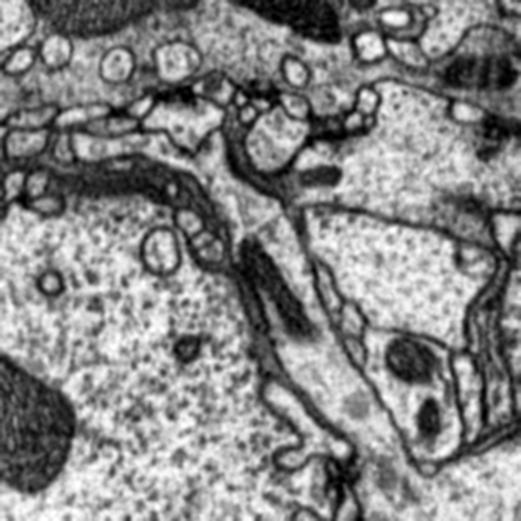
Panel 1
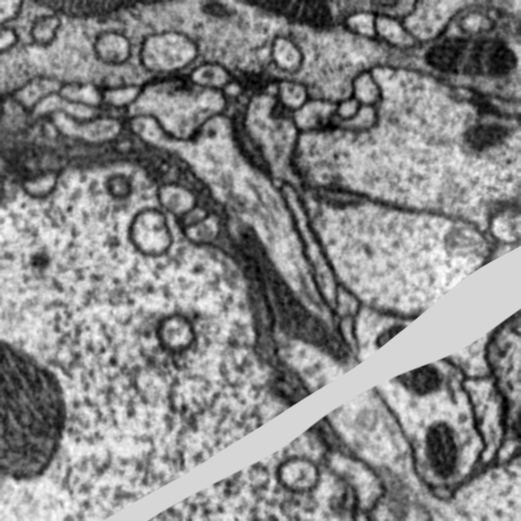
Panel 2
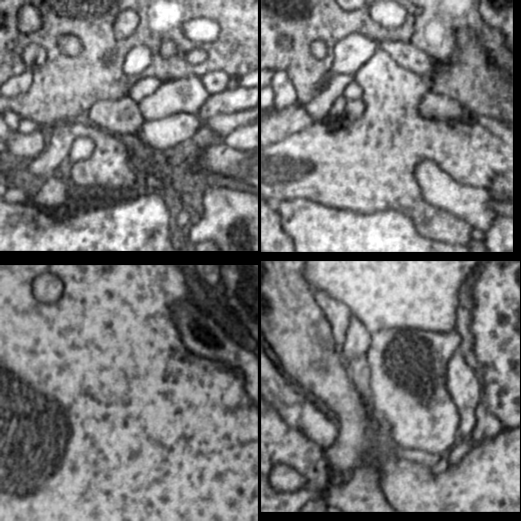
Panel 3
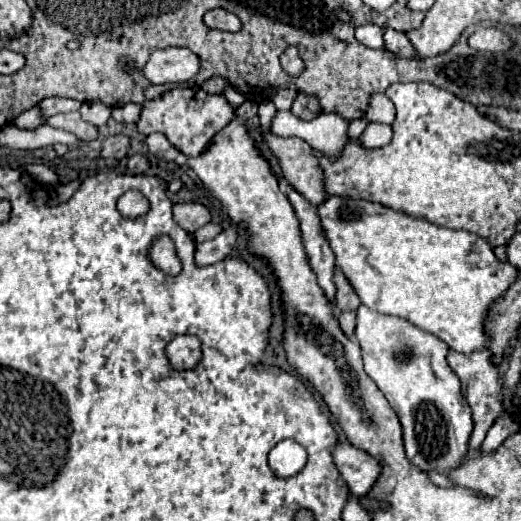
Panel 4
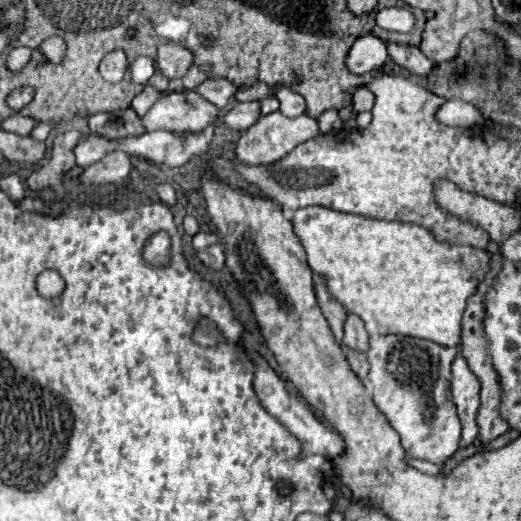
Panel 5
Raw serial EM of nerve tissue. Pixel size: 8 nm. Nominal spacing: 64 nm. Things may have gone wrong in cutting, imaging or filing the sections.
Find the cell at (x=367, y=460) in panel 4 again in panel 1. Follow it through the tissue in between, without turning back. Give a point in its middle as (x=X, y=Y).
(x=317, y=441)

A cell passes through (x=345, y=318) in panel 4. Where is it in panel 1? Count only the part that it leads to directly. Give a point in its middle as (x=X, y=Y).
(x=357, y=353)

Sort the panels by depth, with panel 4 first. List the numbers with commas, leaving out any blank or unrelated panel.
4, 2, 1, 5, 3

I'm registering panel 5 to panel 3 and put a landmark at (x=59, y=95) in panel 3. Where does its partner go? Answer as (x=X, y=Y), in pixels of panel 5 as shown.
(x=62, y=105)

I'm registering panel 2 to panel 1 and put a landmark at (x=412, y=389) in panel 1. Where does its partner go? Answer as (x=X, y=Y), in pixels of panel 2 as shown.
(x=423, y=408)

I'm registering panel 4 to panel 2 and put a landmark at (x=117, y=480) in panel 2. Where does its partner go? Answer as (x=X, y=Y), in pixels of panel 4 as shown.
(x=123, y=490)

